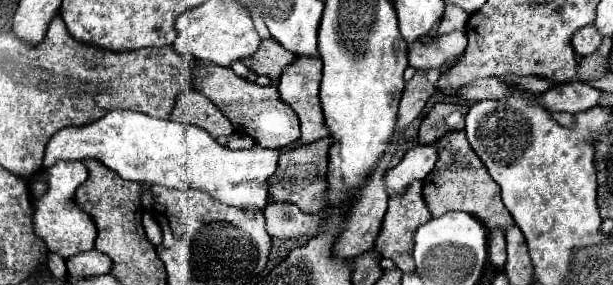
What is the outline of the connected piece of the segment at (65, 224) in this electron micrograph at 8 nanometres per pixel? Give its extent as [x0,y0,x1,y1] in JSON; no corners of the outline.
[32,159,96,257]

